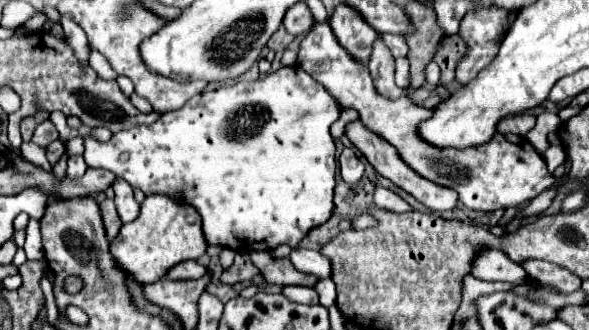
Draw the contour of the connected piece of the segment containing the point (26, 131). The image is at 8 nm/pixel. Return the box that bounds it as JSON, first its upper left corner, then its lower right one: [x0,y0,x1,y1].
[21,111,48,141]

